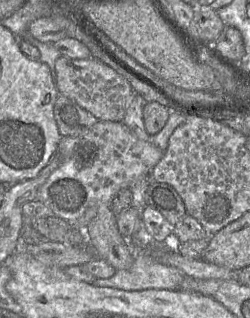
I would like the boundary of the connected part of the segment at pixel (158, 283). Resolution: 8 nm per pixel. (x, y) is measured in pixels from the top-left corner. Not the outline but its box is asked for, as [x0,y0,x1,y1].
[92,250,188,291]

